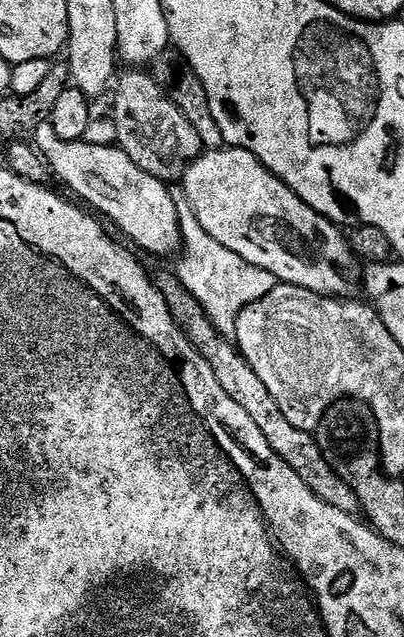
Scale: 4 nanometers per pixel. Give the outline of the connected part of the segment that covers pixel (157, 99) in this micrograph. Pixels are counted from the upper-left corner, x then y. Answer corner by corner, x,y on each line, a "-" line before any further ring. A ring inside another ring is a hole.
141,68
123,70
112,91
111,117
117,133
117,145
123,152
127,152
127,156
131,156
131,160
135,160
139,168
143,168
143,172
155,176
160,182
172,184
176,178
177,181
184,179
189,163
203,153
199,132
195,132
187,116
175,108
168,94
153,79
152,73

